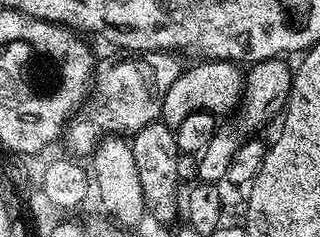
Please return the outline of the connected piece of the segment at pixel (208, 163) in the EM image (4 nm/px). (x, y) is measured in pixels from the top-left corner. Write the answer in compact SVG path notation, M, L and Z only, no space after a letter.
M283 57L268 58L265 62L255 63L247 71L244 81L244 93L240 105L235 111L236 122L228 122L217 129L214 140L206 144L206 148L195 159L196 178L202 182L223 183L230 172L230 160L234 160L234 148L244 143L245 138L255 135L256 130L267 118L272 118L281 113L288 104L288 93L292 87L293 71Z

